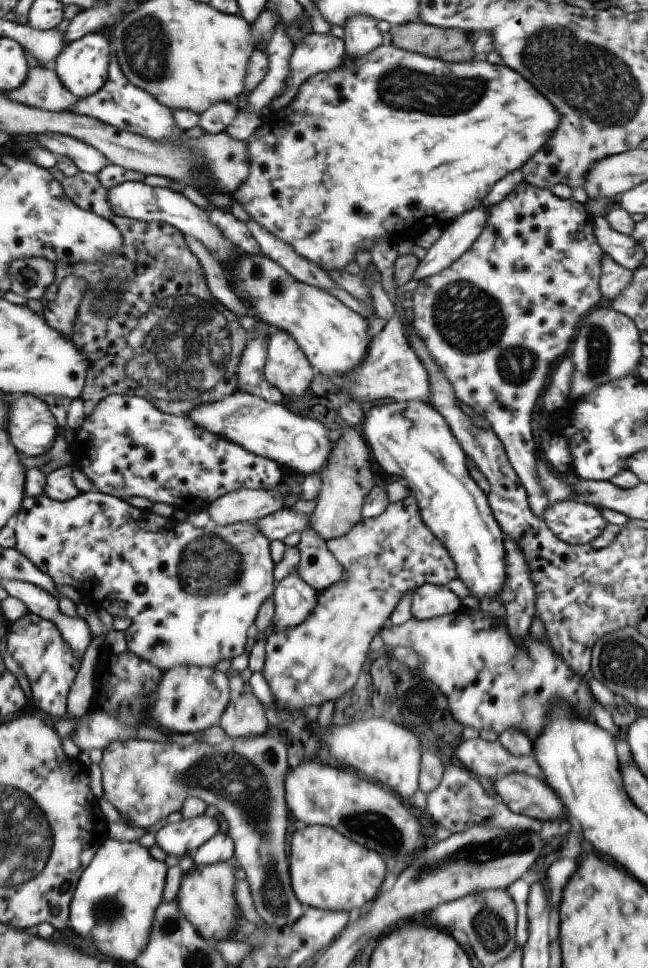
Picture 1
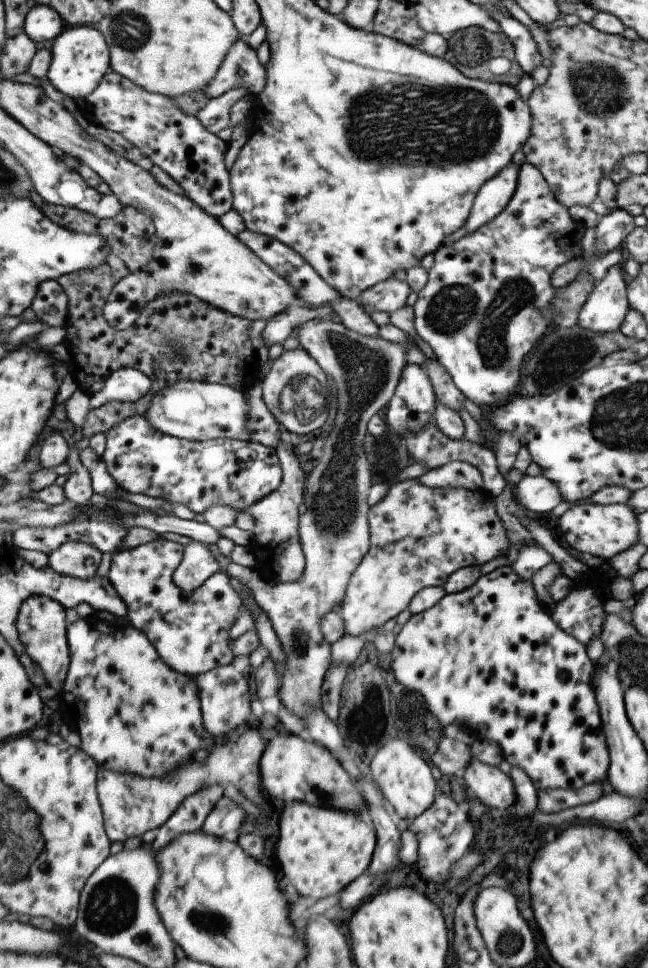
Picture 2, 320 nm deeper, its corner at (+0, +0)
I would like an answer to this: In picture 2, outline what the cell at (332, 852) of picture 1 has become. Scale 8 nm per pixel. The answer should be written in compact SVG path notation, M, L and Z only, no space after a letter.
M307 802L286 806L281 812L281 826L278 826L281 838L277 856L287 878L301 894L313 896L315 901L334 895L370 868L378 847L378 833L359 814L337 808L313 808Z

